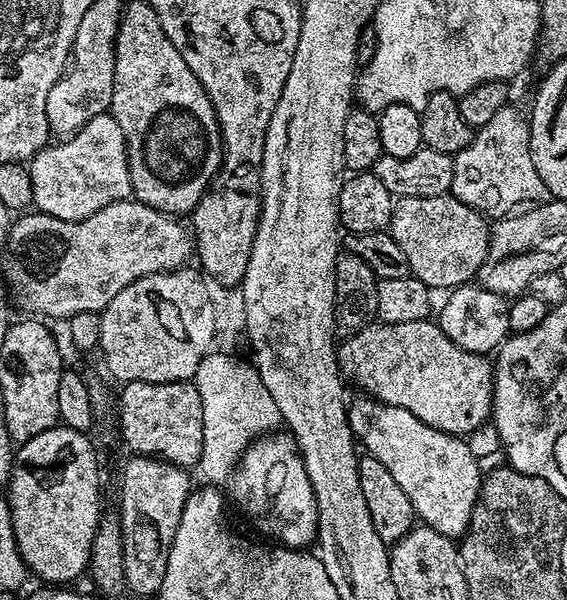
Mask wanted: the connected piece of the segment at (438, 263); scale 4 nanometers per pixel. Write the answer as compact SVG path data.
M450 195L445 197L400 196L391 210L389 232L397 243L397 247L401 247L401 252L409 263L411 276L421 279L421 283L425 283L432 291L438 291L438 289L452 291L478 278L481 263L485 263L489 251L491 225L482 213L478 213L473 207L461 203Z

